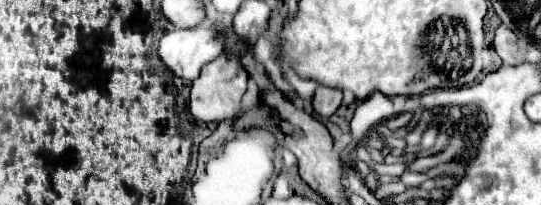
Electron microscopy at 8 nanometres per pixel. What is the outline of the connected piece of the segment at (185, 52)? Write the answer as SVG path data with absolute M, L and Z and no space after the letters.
M201 26L195 30L171 30L159 42L157 56L161 62L183 80L195 80L201 68L223 52L223 40L215 38L213 28Z

